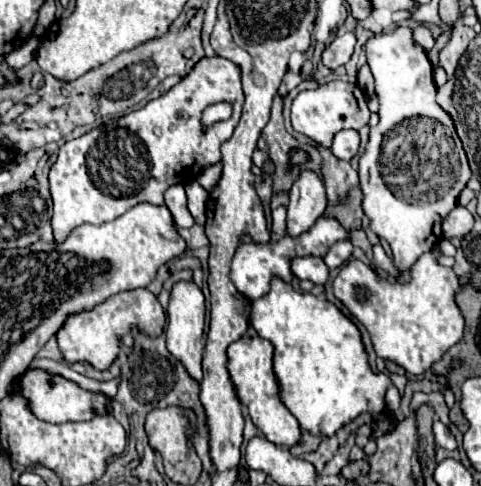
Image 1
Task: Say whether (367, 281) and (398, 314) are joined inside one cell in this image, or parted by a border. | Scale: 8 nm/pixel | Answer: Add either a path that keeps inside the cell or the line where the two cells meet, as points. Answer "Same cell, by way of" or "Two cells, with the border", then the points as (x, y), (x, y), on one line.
Same cell, by way of (396, 306)

